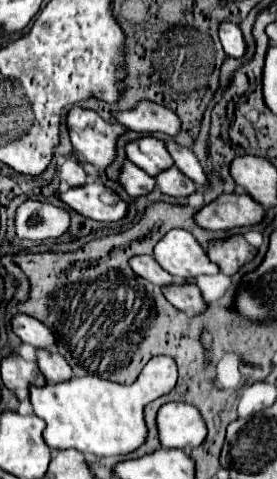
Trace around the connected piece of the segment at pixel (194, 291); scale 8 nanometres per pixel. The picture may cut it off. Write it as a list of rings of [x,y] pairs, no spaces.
[[[186,282],[186,284],[178,284],[174,288],[164,288],[166,292],[166,298],[182,312],[186,310],[192,310],[194,314],[202,314],[206,312],[208,304],[206,300],[200,296],[200,290],[196,284],[192,282]]]

